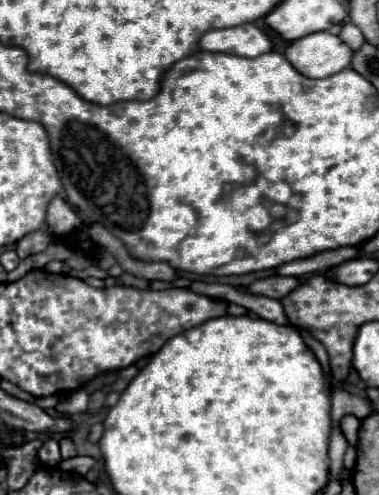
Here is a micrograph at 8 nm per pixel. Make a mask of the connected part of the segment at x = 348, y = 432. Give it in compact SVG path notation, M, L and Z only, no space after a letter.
M345 416L341 422L341 428L343 428L343 434L345 434L349 446L355 446L357 444L357 432L359 432L359 420L355 416Z

